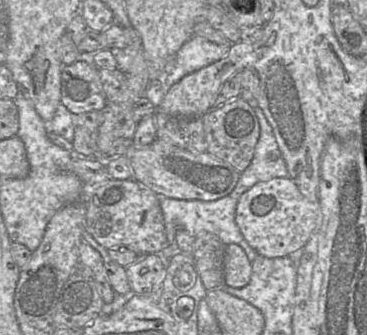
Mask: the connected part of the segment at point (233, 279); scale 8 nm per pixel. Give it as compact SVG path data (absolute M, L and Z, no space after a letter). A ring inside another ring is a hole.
M227 244L223 270L225 286L242 288L250 282L252 262L250 262L245 251L240 246Z

